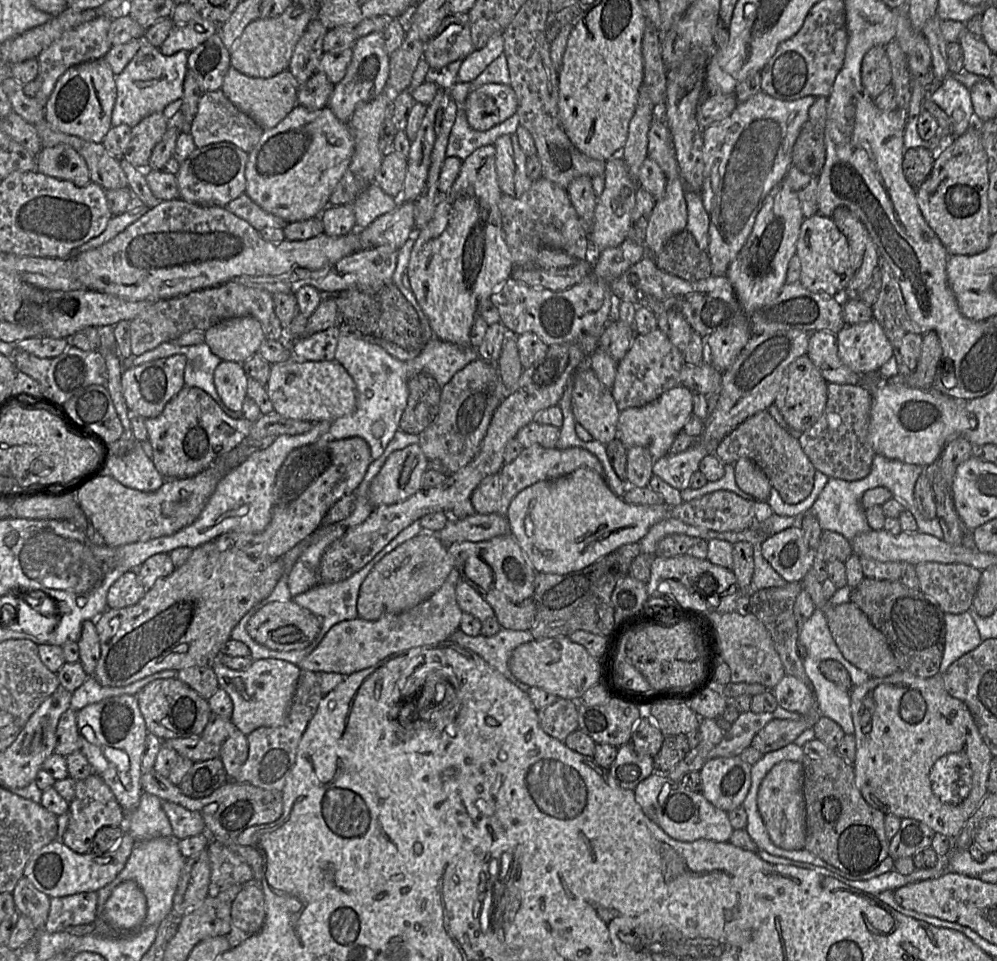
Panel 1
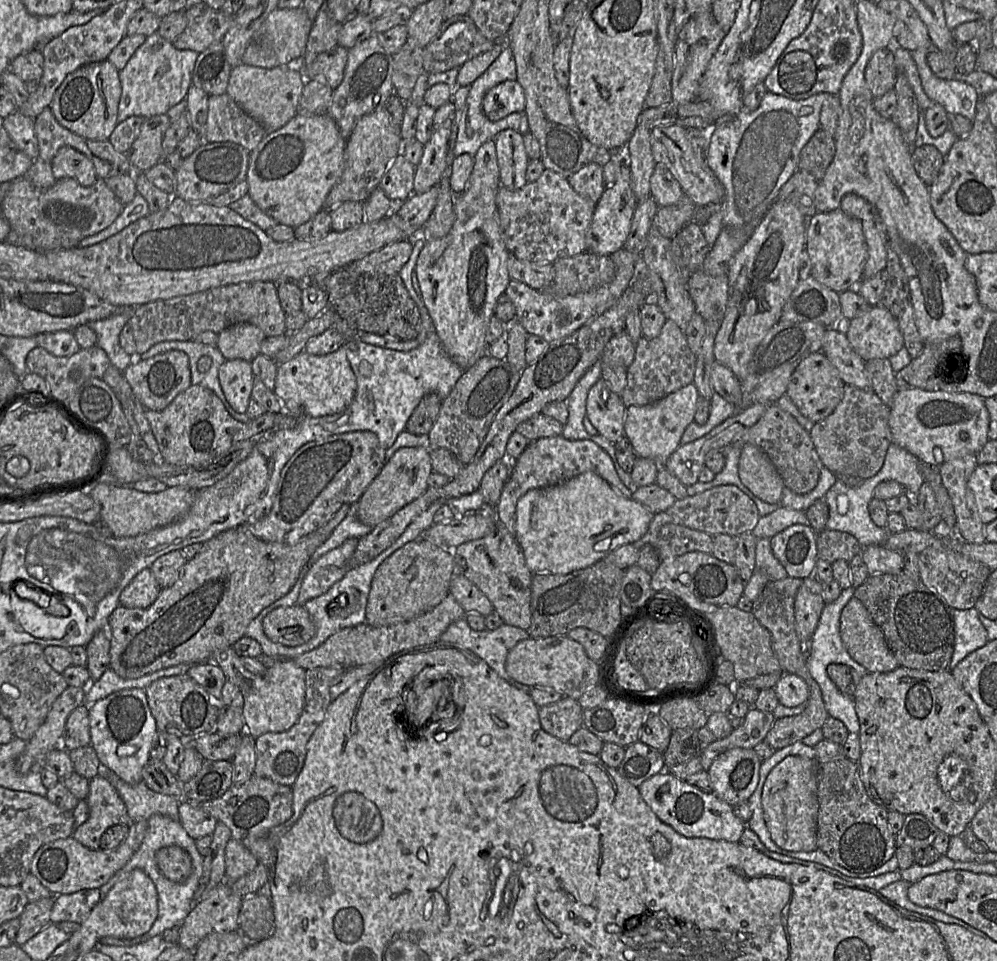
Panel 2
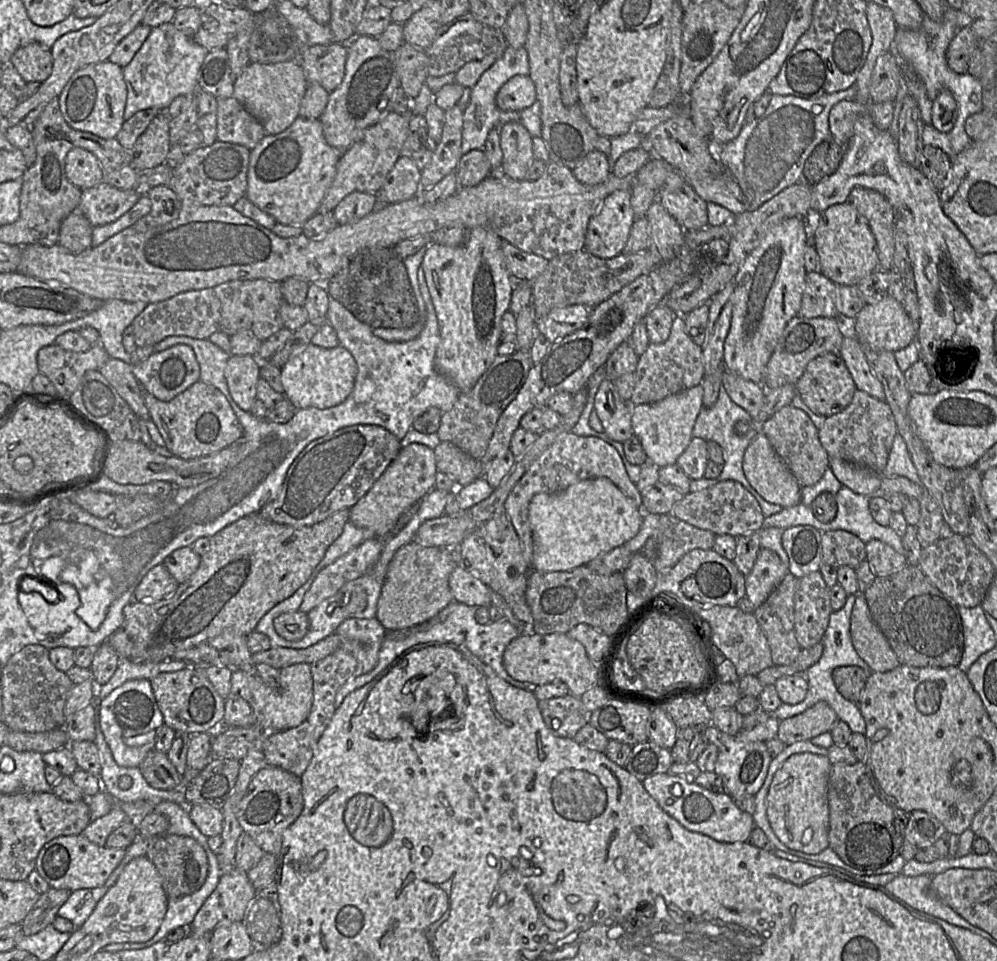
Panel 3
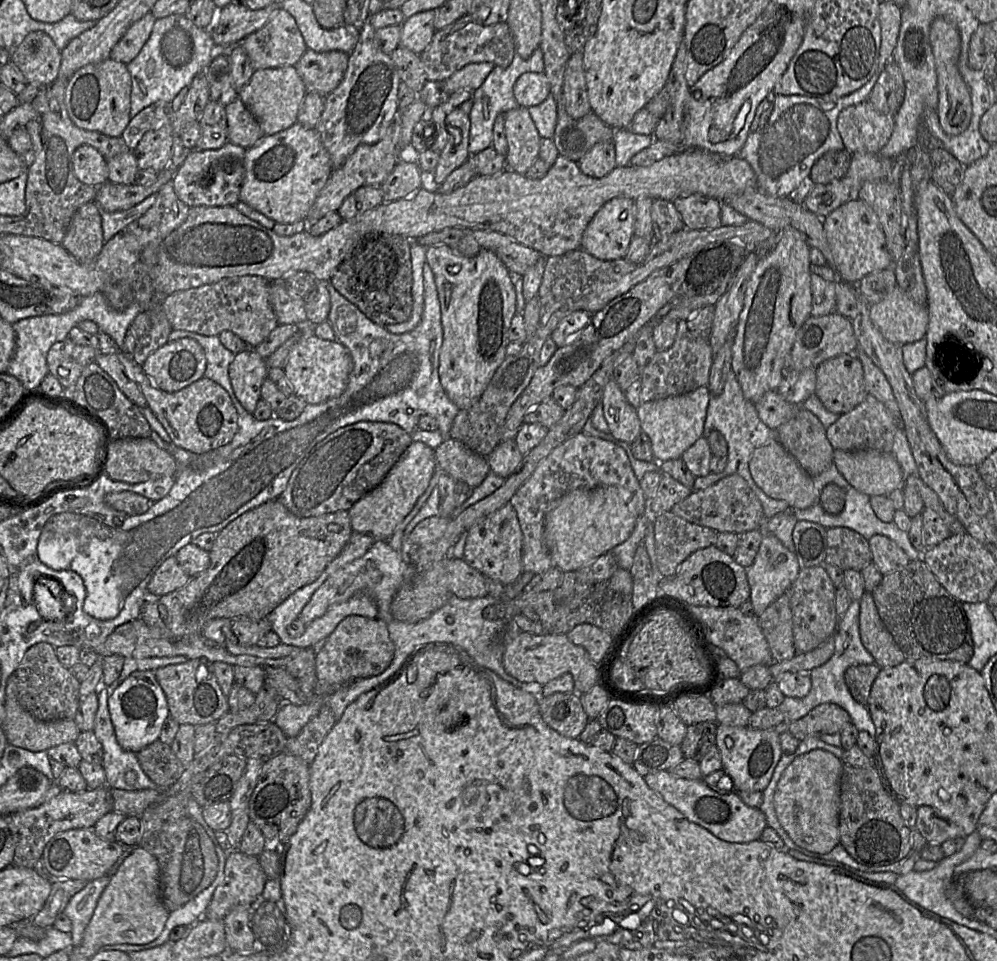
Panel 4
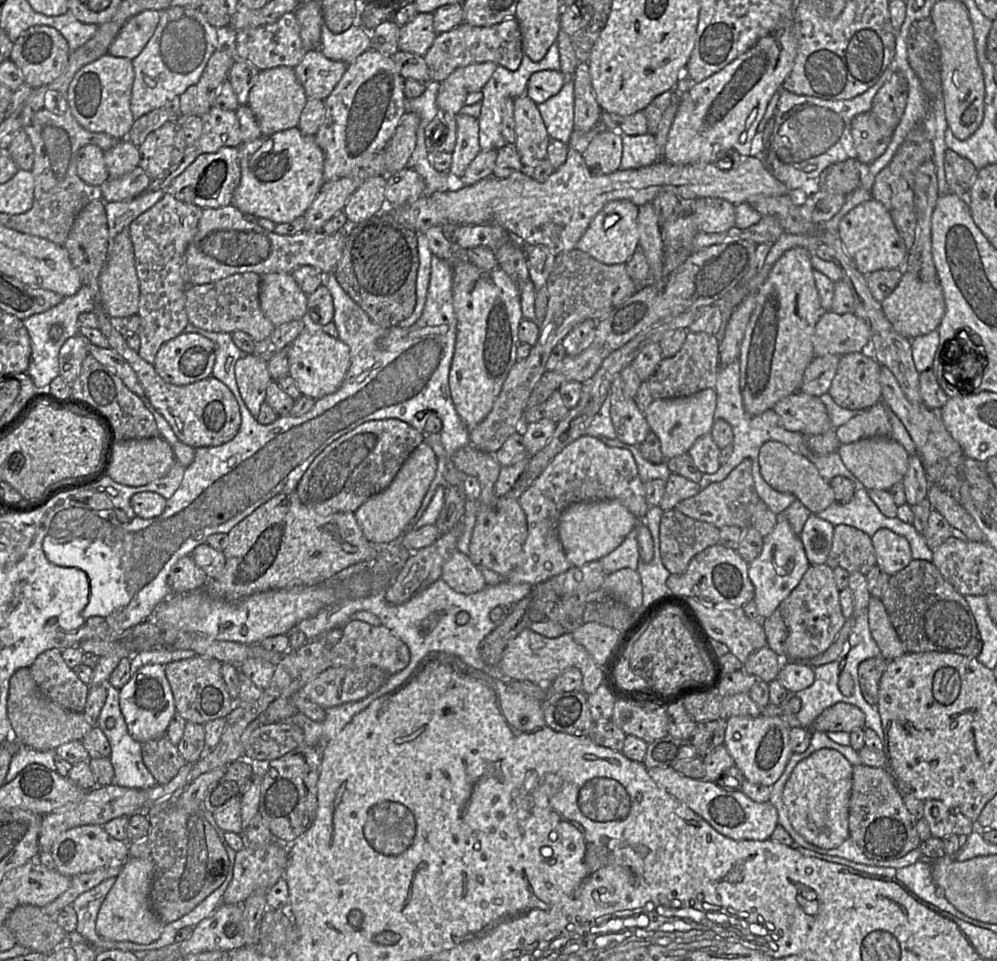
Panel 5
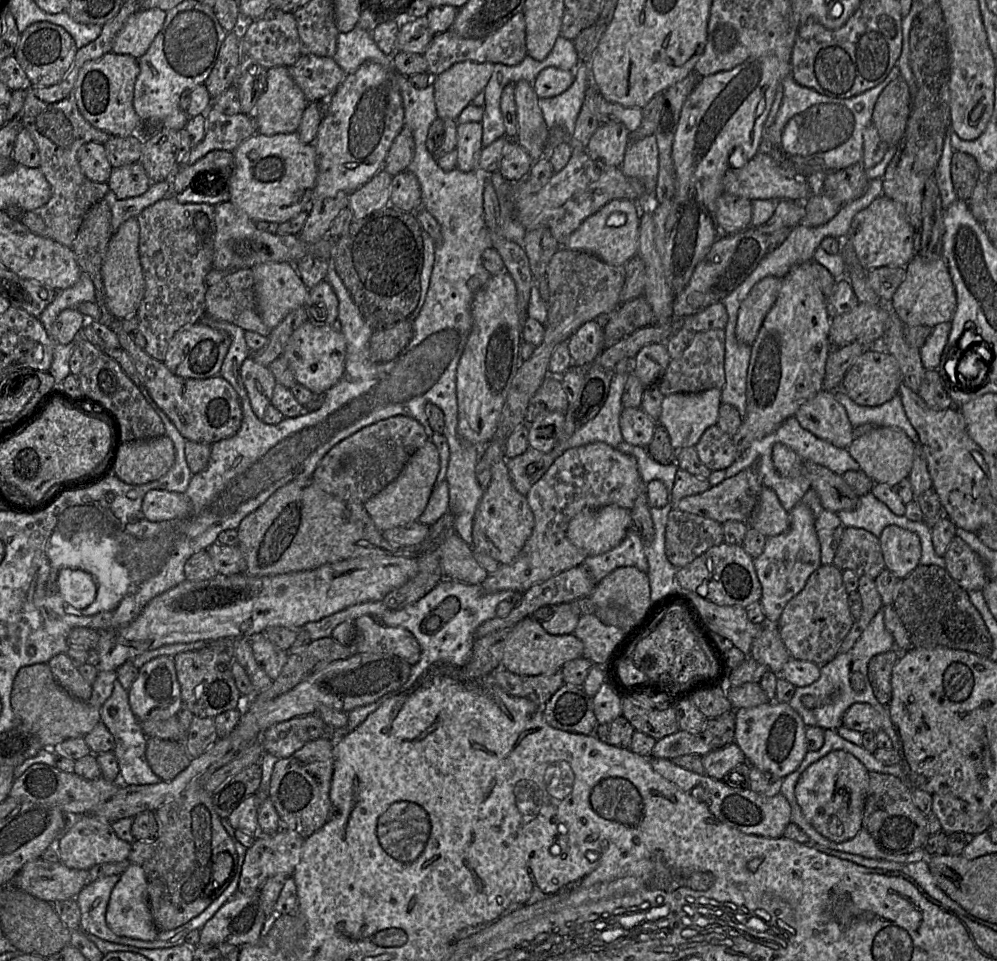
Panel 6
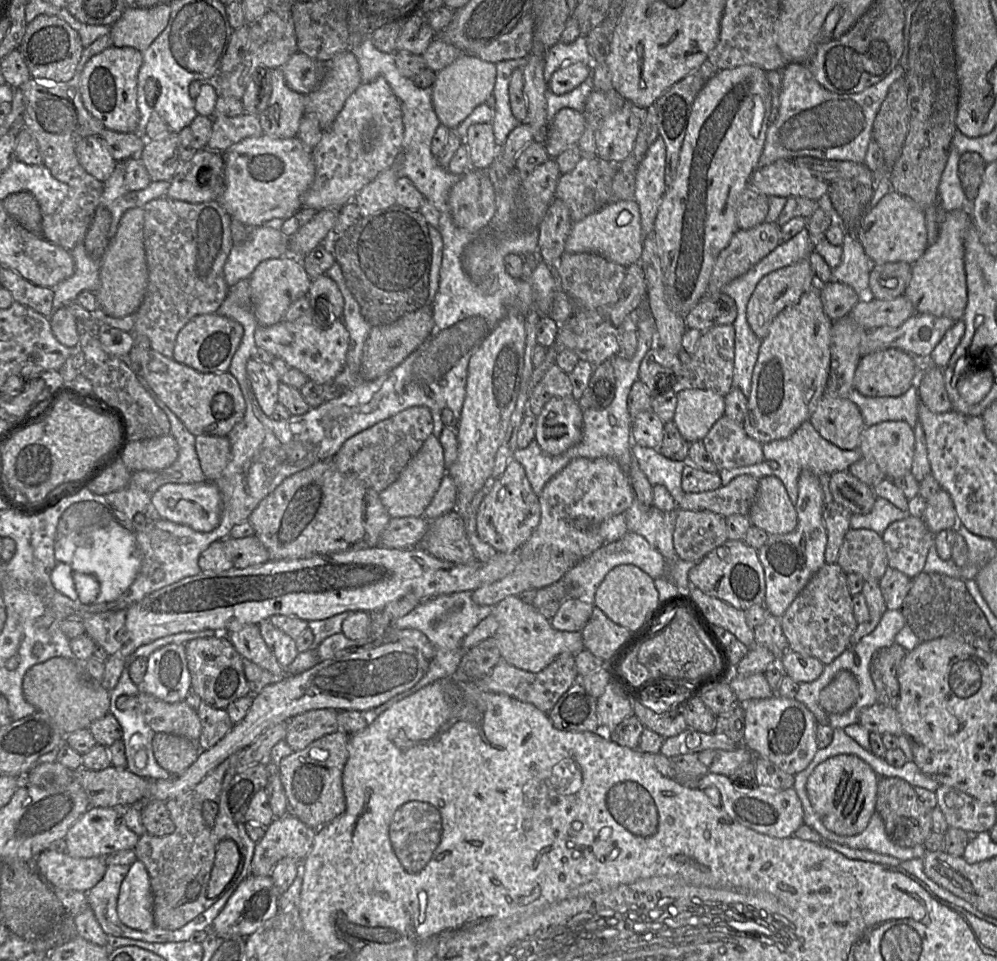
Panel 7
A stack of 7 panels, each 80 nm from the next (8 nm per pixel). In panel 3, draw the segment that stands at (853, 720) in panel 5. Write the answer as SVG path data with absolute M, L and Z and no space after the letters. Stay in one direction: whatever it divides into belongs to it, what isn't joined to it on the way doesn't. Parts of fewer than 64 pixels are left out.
M819 701L803 712L779 722L776 737L786 746L806 741L829 732L838 717L824 701Z

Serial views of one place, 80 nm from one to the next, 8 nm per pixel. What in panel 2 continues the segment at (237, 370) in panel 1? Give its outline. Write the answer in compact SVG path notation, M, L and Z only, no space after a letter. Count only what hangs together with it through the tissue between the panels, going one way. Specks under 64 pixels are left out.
M226 359L219 367L218 379L231 407L239 413L245 413L251 399L254 379L250 361Z

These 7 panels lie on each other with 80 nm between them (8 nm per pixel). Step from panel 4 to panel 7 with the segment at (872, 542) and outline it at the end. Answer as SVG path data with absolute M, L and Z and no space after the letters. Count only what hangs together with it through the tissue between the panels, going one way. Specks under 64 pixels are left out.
M913 516L890 524L881 538L888 567L911 580L923 571L929 549L935 545L934 534L922 518Z

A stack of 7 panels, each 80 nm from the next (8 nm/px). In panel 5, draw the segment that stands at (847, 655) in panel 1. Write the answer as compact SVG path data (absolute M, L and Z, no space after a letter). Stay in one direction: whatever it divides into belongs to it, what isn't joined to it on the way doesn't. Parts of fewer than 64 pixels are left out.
M871 596L867 608L869 629L881 651L881 657L889 662L906 654L881 600Z

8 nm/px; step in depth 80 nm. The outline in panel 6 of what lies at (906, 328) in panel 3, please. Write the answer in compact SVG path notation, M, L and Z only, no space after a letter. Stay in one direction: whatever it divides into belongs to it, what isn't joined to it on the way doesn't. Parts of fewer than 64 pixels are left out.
M916 254L905 268L905 279L888 303L892 312L901 320L904 326L934 328L939 324L951 321L956 311L957 298L944 258L942 256L925 257Z

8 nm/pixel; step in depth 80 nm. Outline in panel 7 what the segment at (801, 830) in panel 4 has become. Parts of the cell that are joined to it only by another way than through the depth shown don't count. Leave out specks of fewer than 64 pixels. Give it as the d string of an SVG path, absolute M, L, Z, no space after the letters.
M840 754L816 766L808 777L806 790L813 809L828 830L840 836L853 836L867 827L876 811L878 779L872 768L859 757Z

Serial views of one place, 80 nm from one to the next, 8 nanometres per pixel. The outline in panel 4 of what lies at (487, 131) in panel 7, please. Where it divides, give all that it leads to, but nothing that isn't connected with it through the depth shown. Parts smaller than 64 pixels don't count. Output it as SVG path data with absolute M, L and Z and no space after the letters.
M460 107L452 109L445 119L448 142L440 152L437 166L431 174L426 174L432 184L441 185L447 176L464 164L470 157L468 151L470 119Z

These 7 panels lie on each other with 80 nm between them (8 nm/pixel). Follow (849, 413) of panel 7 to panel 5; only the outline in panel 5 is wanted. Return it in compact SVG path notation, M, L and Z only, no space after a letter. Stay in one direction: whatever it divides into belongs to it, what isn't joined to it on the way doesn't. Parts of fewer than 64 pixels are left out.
M796 392L779 400L772 409L780 419L780 425L788 431L805 436L819 435L833 429L826 406L820 397Z

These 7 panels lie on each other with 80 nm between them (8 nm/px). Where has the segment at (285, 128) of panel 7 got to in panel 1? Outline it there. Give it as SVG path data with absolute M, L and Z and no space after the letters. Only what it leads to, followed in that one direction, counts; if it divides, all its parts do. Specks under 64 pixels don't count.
M230 67L221 91L241 111L254 119L264 130L277 126L298 104L298 84L285 70L270 78L251 78Z

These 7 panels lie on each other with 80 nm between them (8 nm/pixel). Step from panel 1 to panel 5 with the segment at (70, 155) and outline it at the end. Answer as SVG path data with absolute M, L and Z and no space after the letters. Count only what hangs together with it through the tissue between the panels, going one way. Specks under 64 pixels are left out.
M85 145L77 152L77 174L86 184L102 186L110 179L104 151L97 145Z

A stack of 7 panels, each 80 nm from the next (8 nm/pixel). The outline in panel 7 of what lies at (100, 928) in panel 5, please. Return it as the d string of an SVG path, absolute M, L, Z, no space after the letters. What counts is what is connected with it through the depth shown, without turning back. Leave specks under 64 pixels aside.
M138 860L130 865L121 883L117 913L120 921L134 930L147 931L156 927L149 876L144 864Z

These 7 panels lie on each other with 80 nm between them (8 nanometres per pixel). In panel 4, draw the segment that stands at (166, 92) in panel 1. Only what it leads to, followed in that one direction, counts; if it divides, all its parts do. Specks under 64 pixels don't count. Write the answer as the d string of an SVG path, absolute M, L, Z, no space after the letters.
M173 14L157 19L147 42L127 64L131 76L131 119L152 104L171 103L183 88L191 85L217 52L209 30L197 27L185 15Z

